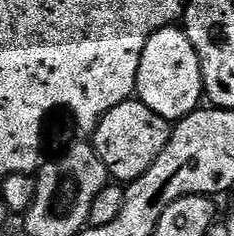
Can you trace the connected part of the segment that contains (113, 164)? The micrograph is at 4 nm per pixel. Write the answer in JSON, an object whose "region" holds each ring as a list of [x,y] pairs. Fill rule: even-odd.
{"region":[[[132,98],[121,102],[121,106],[113,106],[113,110],[103,115],[93,133],[93,147],[112,181],[130,182],[141,178],[141,174],[157,162],[161,150],[165,150],[169,142],[172,127],[172,121],[161,118],[161,114],[153,114],[149,106]]]}

